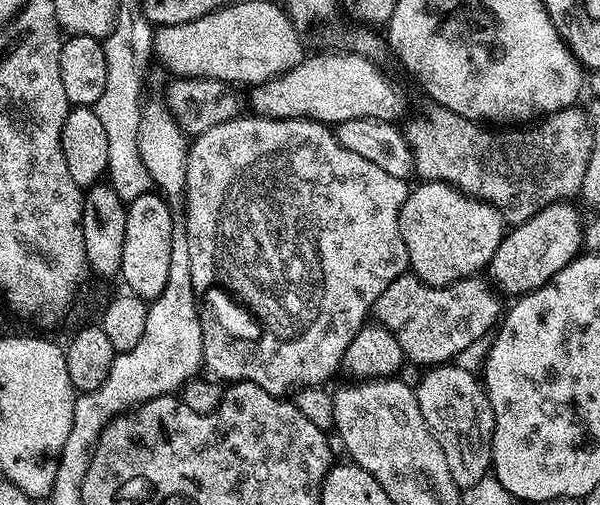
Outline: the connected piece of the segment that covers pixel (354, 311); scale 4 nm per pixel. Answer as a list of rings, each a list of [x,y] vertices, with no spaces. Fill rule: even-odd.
[[[234,117],[226,124],[210,128],[210,132],[195,135],[188,146],[182,213],[189,245],[191,284],[198,294],[203,294],[210,288],[223,287],[256,317],[260,323],[261,337],[267,337],[270,346],[278,346],[258,350],[258,356],[254,356],[254,364],[244,366],[248,370],[244,368],[230,370],[226,366],[218,368],[216,366],[218,362],[214,360],[214,356],[210,356],[210,366],[218,370],[216,380],[252,382],[270,395],[285,397],[299,389],[320,386],[332,373],[337,373],[341,369],[346,348],[354,340],[355,334],[366,325],[366,319],[378,296],[382,296],[382,292],[386,292],[386,288],[390,288],[390,284],[394,284],[394,280],[398,280],[398,276],[402,276],[409,269],[406,244],[402,244],[402,232],[398,228],[398,216],[410,186],[405,179],[390,176],[390,172],[382,172],[378,164],[370,164],[370,160],[342,148],[335,133],[325,123],[311,122],[308,118],[244,117]]]

